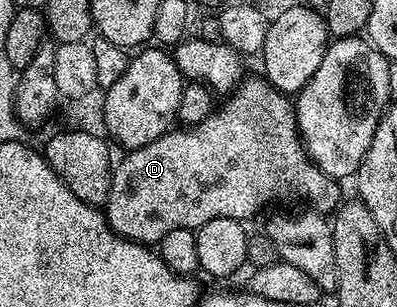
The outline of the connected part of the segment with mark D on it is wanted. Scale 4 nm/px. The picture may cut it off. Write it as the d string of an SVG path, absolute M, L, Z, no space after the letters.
M246 76L238 84L237 88L222 100L225 101L222 105L220 102L214 108L213 113L207 115L207 119L203 119L203 123L188 127L174 127L159 139L155 139L138 149L128 150L124 154L125 158L122 161L120 158L114 164L113 178L111 179L111 195L107 195L107 203L103 207L103 212L105 218L109 220L109 226L120 237L125 238L126 241L139 241L142 245L153 247L161 242L163 235L167 235L171 231L179 231L180 229L192 229L196 231L199 227L203 227L203 223L211 223L211 219L235 219L236 221L245 223L248 222L248 217L255 216L264 205L269 205L272 201L277 201L280 197L287 196L288 193L293 197L306 197L313 204L310 206L316 207L318 210L336 210L339 202L342 200L341 189L337 186L340 184L334 178L327 176L314 161L309 159L309 154L305 151L305 142L302 141L301 135L297 131L297 115L294 102L286 94L280 93L272 83L266 81L264 76L248 77Z

